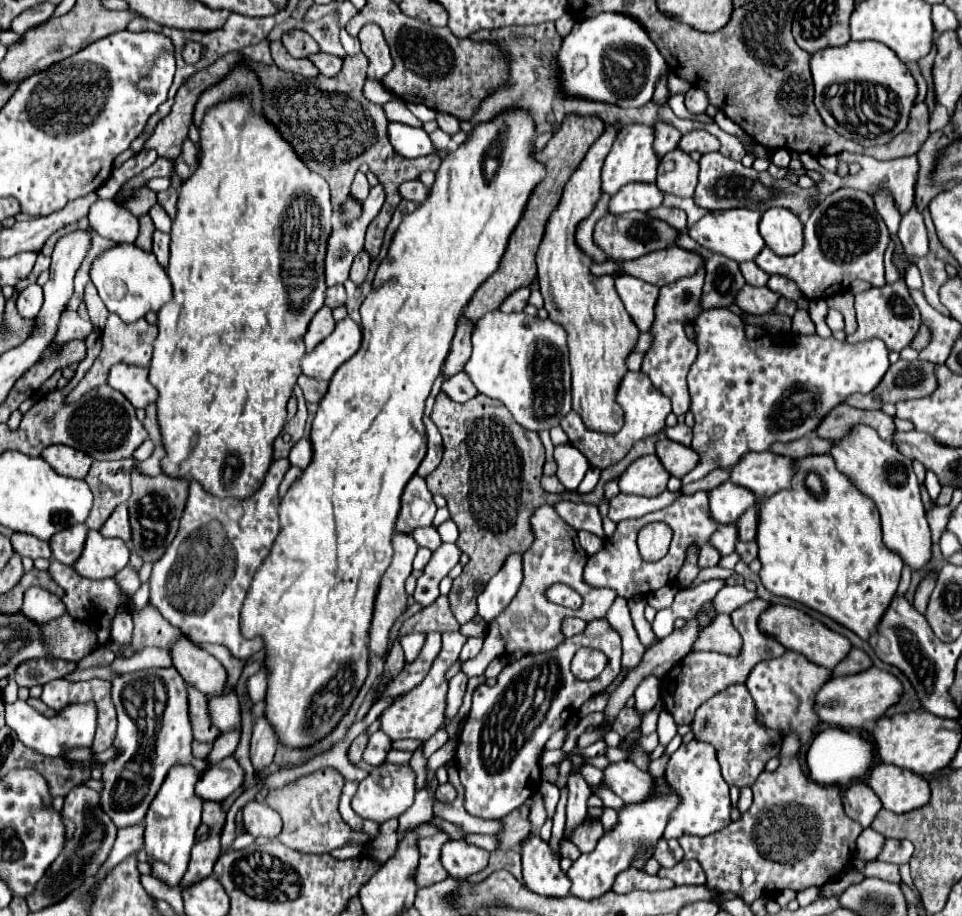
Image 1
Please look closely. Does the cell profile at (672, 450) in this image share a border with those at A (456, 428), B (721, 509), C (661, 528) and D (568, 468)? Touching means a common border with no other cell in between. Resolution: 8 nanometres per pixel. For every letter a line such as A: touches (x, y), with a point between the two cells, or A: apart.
A: touches (656, 443)
B: apart
C: apart
D: apart

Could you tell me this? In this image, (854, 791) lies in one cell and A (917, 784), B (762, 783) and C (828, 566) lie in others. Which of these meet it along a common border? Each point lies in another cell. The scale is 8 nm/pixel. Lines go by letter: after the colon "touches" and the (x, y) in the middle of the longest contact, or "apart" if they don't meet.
A: touches (875, 793)
B: touches (846, 812)
C: apart

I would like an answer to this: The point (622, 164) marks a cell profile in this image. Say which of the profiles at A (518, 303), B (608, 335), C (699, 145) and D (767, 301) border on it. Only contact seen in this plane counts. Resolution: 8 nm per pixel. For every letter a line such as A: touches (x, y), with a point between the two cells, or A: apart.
A: apart
B: touches (606, 157)
C: apart
D: apart

